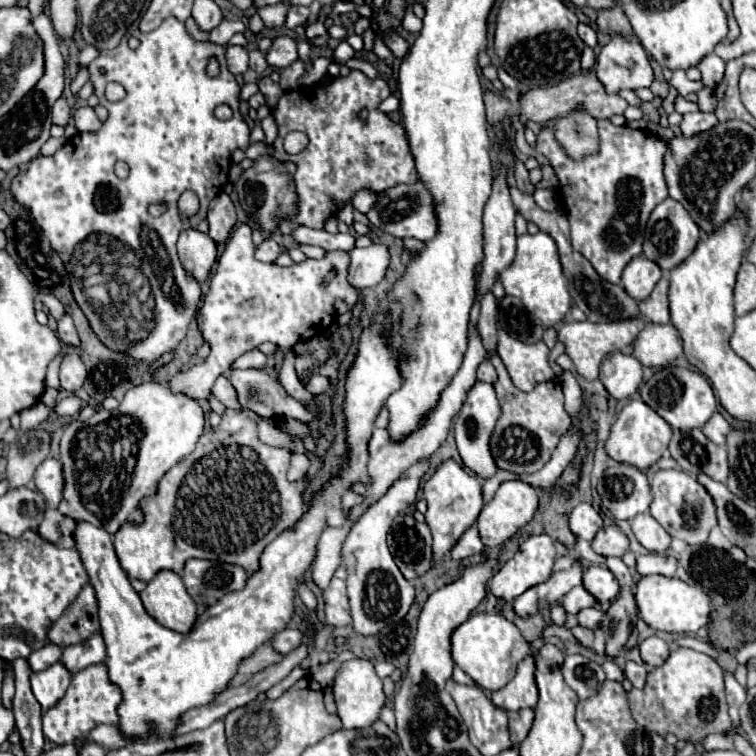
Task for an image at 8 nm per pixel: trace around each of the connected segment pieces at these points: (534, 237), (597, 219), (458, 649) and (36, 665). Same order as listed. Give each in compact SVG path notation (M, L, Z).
M545 232L523 234L523 236L517 238L517 256L515 256L513 264L501 274L501 284L503 284L503 288L505 288L505 292L509 296L519 298L529 312L535 312L535 316L543 322L545 328L561 324L561 320L565 318L565 314L571 308L571 296L567 292L567 278L563 276L563 270L561 270L561 262L559 262L555 240L551 240L551 236L547 236Z
M599 120L597 132L599 150L581 160L567 156L555 140L555 130L551 126L541 128L535 150L549 158L559 178L559 196L571 224L573 248L593 264L603 280L619 284L627 262L641 254L643 238L639 228L645 228L655 204L667 198L667 184L663 178L667 144L649 130L613 126L609 120Z
M485 612L471 614L469 620L453 632L451 642L453 642L451 654L455 664L467 676L471 676L479 688L493 692L509 684L515 676L517 664L531 654L531 646L521 636L519 628L501 614L485 614Z
M49 642L45 648L31 654L27 658L27 664L31 664L31 672L41 672L41 670L49 668L51 664L59 662L59 658L61 658L61 648Z

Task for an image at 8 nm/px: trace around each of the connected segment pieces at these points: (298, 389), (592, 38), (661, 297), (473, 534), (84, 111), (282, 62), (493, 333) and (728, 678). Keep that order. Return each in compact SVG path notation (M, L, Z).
M293 354L283 360L281 372L279 372L279 374L281 374L281 376L279 376L279 382L281 382L281 386L283 386L295 400L301 400L303 404L309 404L309 402L313 402L313 394L307 392L305 386L299 382L293 362L295 362L295 356L293 356Z
M579 24L579 38L591 48L597 44L597 34L589 24Z
M667 274L657 282L655 290L651 292L649 298L639 302L639 310L645 316L645 320L653 324L669 324L669 300L667 300L667 290L669 290L669 278Z
M471 526L461 538L459 538L459 542L453 546L453 550L451 550L451 558L453 560L465 560L465 558L469 558L469 556L473 556L473 554L481 554L483 552L483 542L479 540L479 530L477 530L477 526Z
M89 106L77 108L73 114L73 120L75 120L75 126L79 132L97 132L101 128L101 122L99 122L95 110Z
M283 36L273 40L273 46L267 54L267 64L273 68L287 68L297 60L297 44L293 38Z
M491 292L481 298L481 316L479 316L479 334L489 352L497 350L497 300Z
M725 674L725 692L727 692L729 716L733 720L733 726L739 726L739 706L745 700L745 688L733 678L733 674Z

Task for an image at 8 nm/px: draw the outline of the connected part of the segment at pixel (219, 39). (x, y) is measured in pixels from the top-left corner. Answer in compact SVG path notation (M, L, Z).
M223 20L211 34L209 34L209 42L213 44L221 44L227 46L227 42L231 40L233 34L237 32L245 32L245 24L243 22L235 22L235 20Z

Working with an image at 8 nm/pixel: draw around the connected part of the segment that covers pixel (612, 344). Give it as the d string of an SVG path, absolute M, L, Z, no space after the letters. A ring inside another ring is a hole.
M631 318L631 320L621 320L621 322L607 322L607 324L593 324L589 320L585 322L575 322L567 320L561 324L559 340L565 344L567 356L573 360L575 370L585 378L585 380L597 380L599 374L599 364L601 360L611 354L611 352L633 352L633 340L635 336L643 330L645 320L643 318Z

